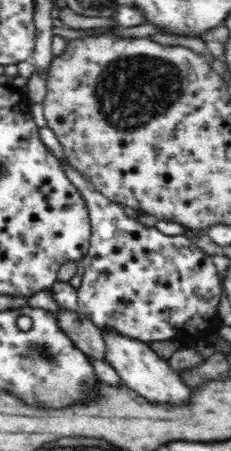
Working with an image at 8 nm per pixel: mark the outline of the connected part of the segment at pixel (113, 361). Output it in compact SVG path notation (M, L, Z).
M102 332L106 343L106 358L104 360L114 367L122 378L122 382L136 390L150 402L160 404L186 404L190 400L190 388L180 380L180 376L170 368L166 360L158 357L149 343L135 341L121 336L120 333Z

